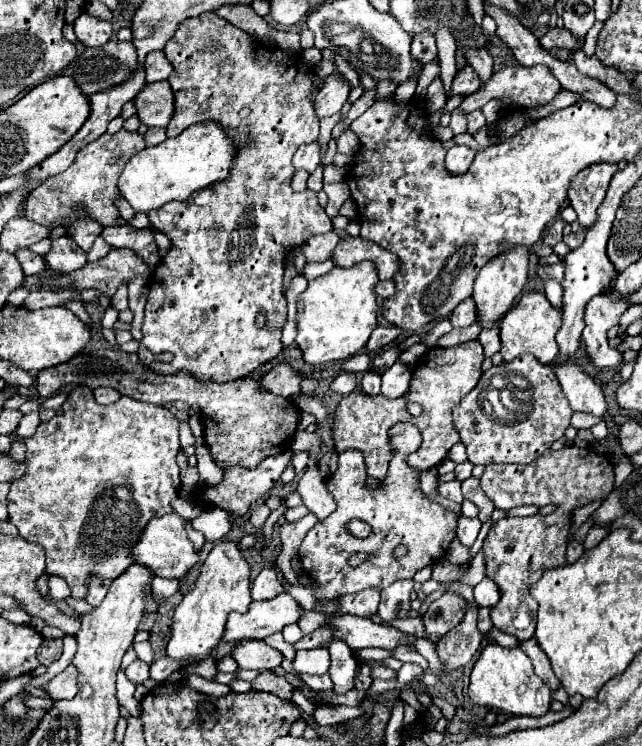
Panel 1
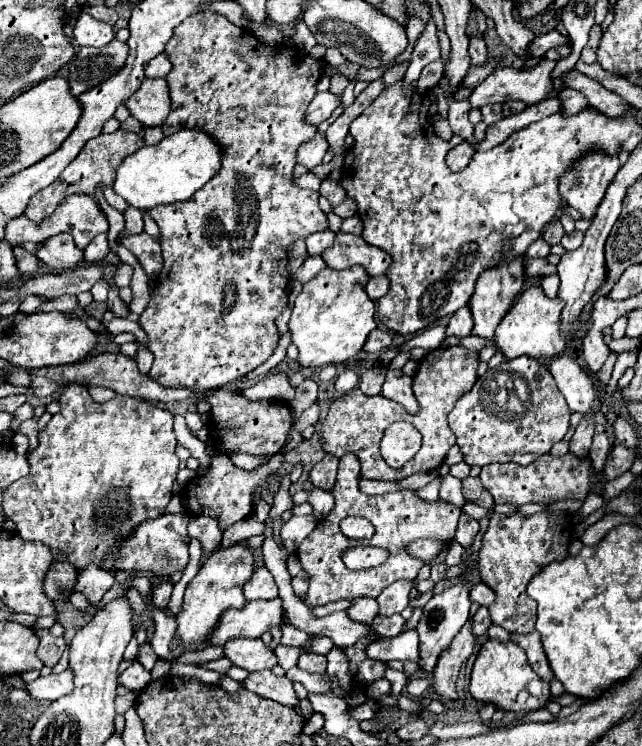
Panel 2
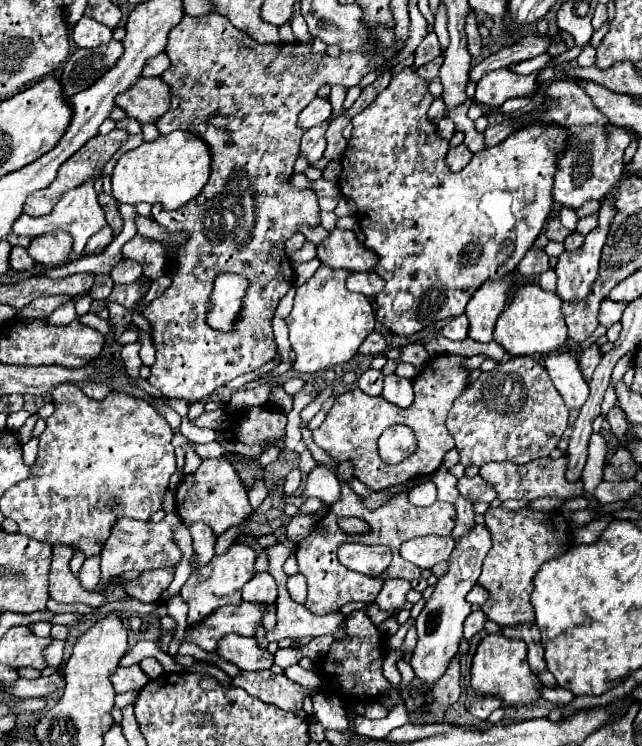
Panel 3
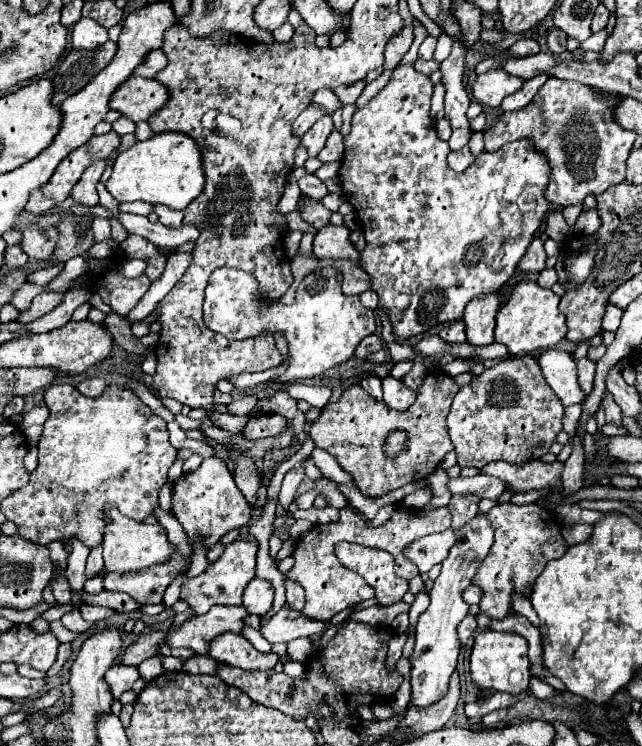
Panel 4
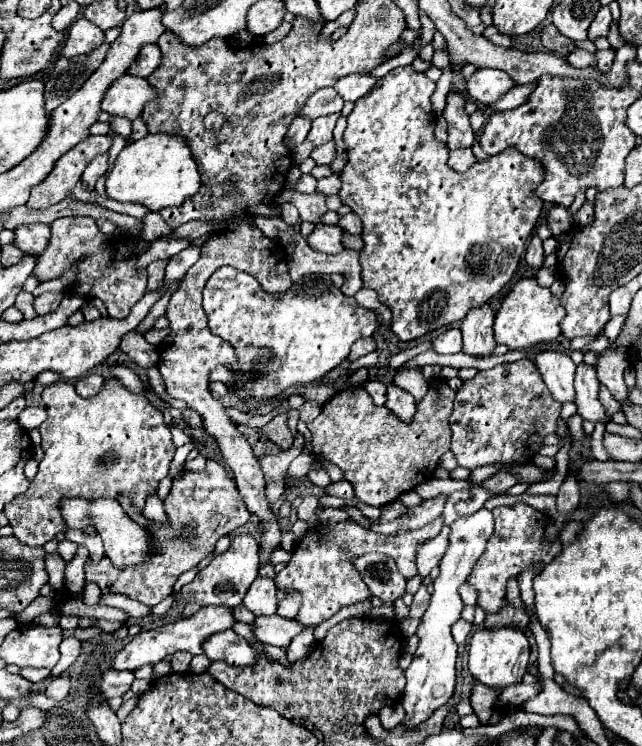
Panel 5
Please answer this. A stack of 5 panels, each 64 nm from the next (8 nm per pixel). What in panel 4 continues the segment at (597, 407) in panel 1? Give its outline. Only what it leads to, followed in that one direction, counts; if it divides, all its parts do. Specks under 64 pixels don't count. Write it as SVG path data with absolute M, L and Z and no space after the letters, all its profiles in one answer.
M554 348L544 350L538 356L538 366L542 368L548 386L554 390L554 394L560 398L564 406L582 402L582 392L580 386L576 384L578 378L576 362L568 352L554 350Z

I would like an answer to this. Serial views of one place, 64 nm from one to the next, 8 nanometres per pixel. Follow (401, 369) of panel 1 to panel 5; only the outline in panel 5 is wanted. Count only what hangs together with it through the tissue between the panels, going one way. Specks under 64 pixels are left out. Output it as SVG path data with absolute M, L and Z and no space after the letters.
M388 384L386 408L390 412L394 412L402 422L412 422L412 418L416 414L416 402L414 402L412 394L408 394L406 390L398 388L396 384Z

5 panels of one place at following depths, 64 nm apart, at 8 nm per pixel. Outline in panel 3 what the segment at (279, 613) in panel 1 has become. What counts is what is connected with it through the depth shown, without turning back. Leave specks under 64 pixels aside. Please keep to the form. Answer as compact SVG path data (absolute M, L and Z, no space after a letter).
M256 604L220 606L204 620L192 624L192 628L186 626L182 642L192 642L206 652L214 652L216 642L230 632L240 636L254 636L266 610L268 608L256 608Z

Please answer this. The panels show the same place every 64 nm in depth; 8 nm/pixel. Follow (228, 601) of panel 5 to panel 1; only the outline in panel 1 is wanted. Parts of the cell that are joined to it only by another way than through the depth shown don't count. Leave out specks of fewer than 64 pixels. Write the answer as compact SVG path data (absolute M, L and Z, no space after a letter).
M220 542L214 544L208 558L204 560L200 574L194 586L184 594L182 602L178 604L174 618L172 618L172 636L166 646L166 654L170 658L186 658L196 656L200 658L198 664L186 664L184 670L188 674L198 674L206 680L212 680L216 670L216 660L210 652L220 644L224 634L224 624L230 612L248 612L252 598L250 598L250 564L240 552L238 544L234 542Z

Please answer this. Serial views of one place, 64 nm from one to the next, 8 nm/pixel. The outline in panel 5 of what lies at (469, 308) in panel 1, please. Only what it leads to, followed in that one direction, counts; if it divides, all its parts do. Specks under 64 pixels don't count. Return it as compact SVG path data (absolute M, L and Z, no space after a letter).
M450 328L446 332L442 332L434 342L432 342L432 350L438 354L456 354L462 350L462 340L460 340L460 330L458 328Z

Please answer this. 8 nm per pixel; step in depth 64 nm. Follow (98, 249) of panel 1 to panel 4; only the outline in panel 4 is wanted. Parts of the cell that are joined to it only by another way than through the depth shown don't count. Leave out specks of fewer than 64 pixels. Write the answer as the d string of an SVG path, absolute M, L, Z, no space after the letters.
M94 218L92 220L92 230L94 230L94 240L102 242L110 238L110 222L106 218Z

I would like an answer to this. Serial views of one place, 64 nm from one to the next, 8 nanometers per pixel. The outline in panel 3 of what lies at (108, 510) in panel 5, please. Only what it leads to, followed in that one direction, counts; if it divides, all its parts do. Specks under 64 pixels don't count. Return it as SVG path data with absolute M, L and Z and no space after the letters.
M176 512L166 514L166 518L160 522L138 522L138 520L128 520L128 518L116 520L102 548L102 574L100 574L101 583L98 589L102 590L110 582L110 578L116 574L132 572L132 570L144 572L144 570L178 566L178 562L182 560L182 552L174 544L170 528L174 528L174 524L180 524L180 522L182 520L180 516L176 516Z

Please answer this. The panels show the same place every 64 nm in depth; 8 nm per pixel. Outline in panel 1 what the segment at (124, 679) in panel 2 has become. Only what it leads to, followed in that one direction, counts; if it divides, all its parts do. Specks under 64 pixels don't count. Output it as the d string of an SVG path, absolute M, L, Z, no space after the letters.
M136 660L126 668L126 678L134 684L142 684L148 678L148 664Z

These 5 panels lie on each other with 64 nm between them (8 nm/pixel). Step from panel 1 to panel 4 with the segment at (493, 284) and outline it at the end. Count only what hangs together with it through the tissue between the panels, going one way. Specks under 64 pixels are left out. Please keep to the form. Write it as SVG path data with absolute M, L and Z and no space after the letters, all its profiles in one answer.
M494 292L492 296L482 296L480 300L472 300L464 312L464 326L466 326L466 342L472 346L488 346L494 342L494 318L500 308L500 298Z

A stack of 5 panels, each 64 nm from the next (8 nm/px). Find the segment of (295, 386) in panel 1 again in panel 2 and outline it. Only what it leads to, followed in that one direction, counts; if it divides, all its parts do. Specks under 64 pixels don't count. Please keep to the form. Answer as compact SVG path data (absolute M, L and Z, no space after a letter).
M276 372L260 380L258 384L240 390L240 394L248 400L274 400L280 398L284 402L290 402L294 398L294 388L288 384L288 376L284 372Z

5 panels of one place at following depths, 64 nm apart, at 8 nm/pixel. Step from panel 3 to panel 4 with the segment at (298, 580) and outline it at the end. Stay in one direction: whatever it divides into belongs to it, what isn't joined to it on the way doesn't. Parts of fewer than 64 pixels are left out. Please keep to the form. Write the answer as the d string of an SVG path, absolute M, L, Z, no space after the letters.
M285 579L286 604L291 610L301 611L305 604L304 589L294 580Z

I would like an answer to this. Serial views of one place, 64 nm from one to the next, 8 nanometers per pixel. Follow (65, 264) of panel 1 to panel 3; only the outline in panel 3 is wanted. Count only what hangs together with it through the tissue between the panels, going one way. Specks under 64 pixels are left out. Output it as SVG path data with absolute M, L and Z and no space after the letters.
M52 232L44 236L36 236L30 240L26 248L34 262L44 266L58 266L70 258L72 252L72 236L68 232Z

